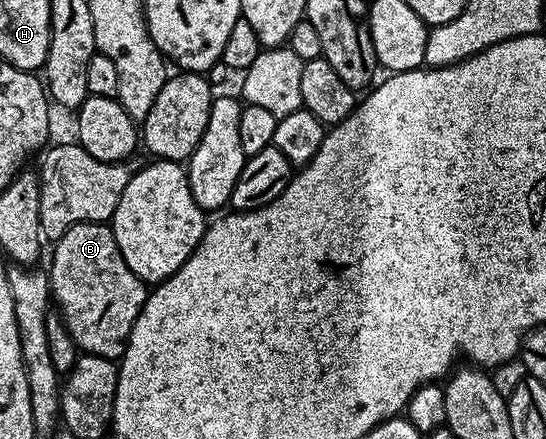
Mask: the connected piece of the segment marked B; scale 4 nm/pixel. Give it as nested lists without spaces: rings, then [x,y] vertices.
[[[79,221],[69,227],[69,231],[65,231],[59,241],[54,242],[52,249],[55,250],[51,253],[51,269],[49,268],[51,295],[76,347],[93,357],[122,358],[133,331],[133,323],[137,323],[137,315],[145,303],[149,289],[141,278],[129,271],[129,263],[125,263],[117,247],[117,239],[110,224],[102,221]]]

